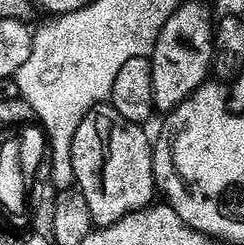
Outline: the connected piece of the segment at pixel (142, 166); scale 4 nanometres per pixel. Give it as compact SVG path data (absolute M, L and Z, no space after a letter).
M107 101L96 103L81 117L81 125L77 125L77 131L71 138L69 154L75 174L74 186L89 204L92 224L106 225L117 221L128 215L130 211L140 211L154 200L151 198L156 198L155 174L151 164L153 143L149 135L147 139L143 130L140 124L121 117L121 113L117 113L117 109L113 109Z

